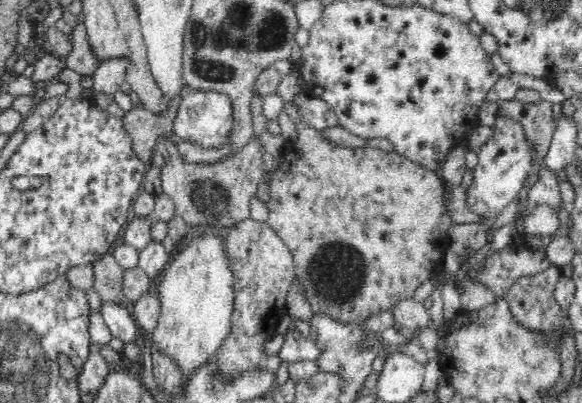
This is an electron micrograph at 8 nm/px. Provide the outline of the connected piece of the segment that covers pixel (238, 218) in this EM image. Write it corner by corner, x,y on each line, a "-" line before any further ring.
169,134
157,139
154,149
165,159
160,173
163,192
172,199
176,206
176,215
183,217
189,229
207,227
225,232
249,219
250,201
256,196
257,187
263,177
264,147
254,135
242,149
225,160
214,163
187,163
181,159
179,150

